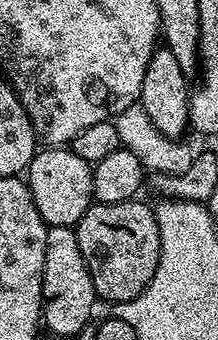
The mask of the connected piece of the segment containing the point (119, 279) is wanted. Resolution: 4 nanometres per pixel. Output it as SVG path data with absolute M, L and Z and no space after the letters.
M139 198L112 204L92 203L74 225L74 230L77 246L81 246L81 258L85 258L85 266L89 266L95 294L100 301L127 304L149 286L161 254L161 234L150 203L142 204Z

